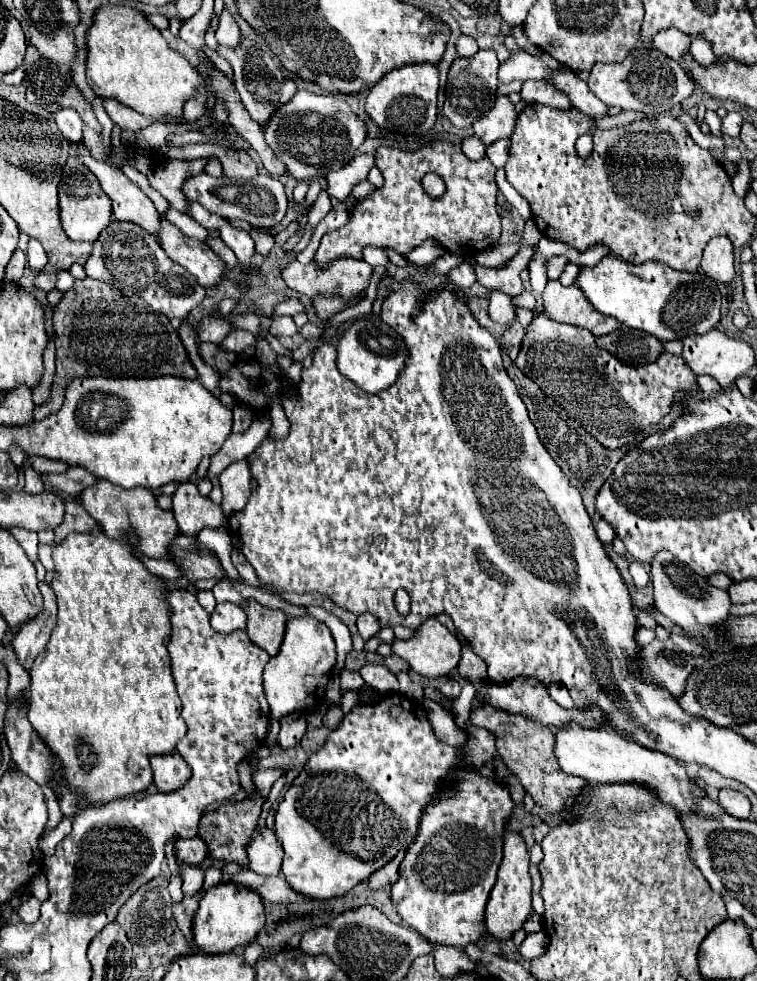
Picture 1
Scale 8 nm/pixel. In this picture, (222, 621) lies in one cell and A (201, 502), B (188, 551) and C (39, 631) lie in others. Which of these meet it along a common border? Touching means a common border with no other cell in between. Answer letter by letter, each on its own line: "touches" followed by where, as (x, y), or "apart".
A: apart
B: apart
C: apart

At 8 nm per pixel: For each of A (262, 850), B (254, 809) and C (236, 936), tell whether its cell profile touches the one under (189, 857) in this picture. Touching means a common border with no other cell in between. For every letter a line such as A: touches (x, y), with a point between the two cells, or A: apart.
A: apart
B: touches (204, 844)
C: apart

